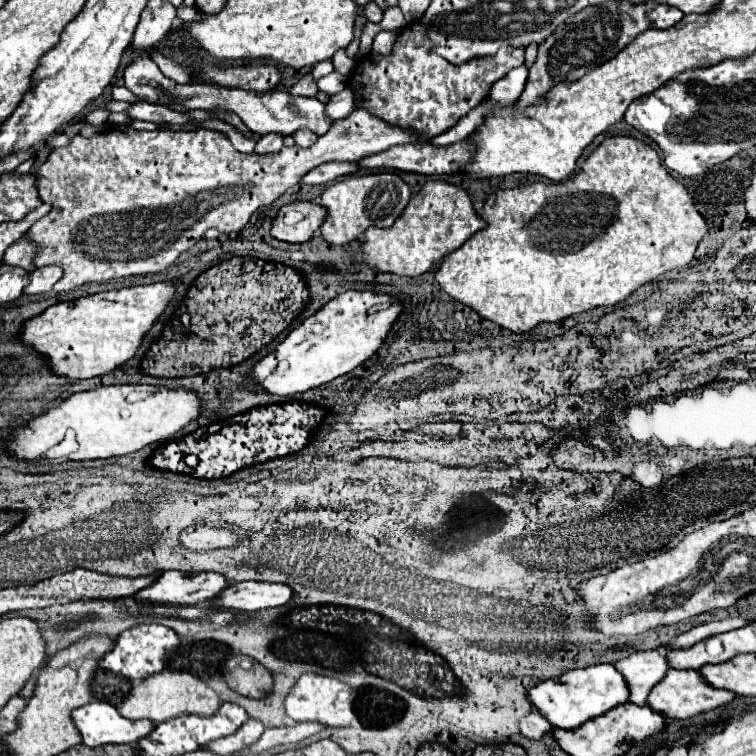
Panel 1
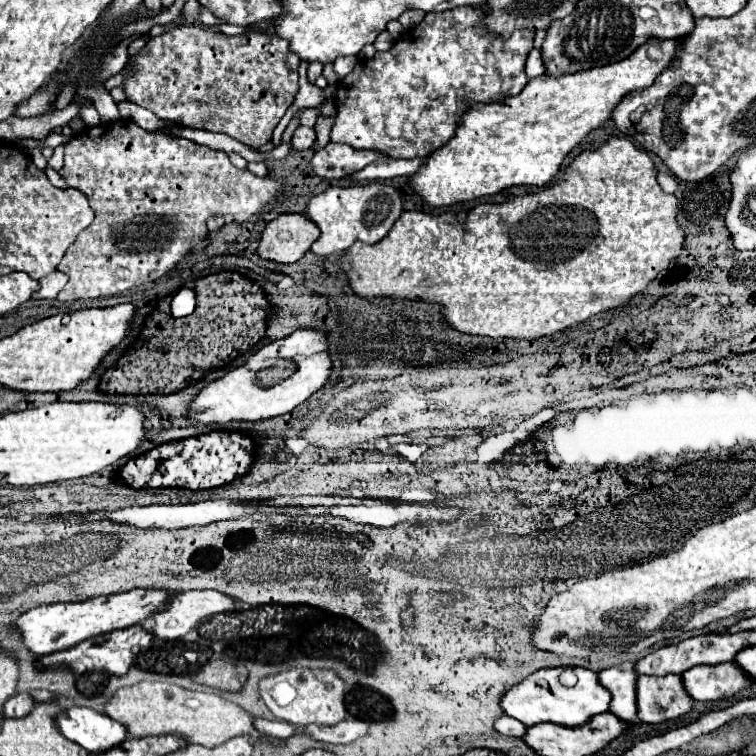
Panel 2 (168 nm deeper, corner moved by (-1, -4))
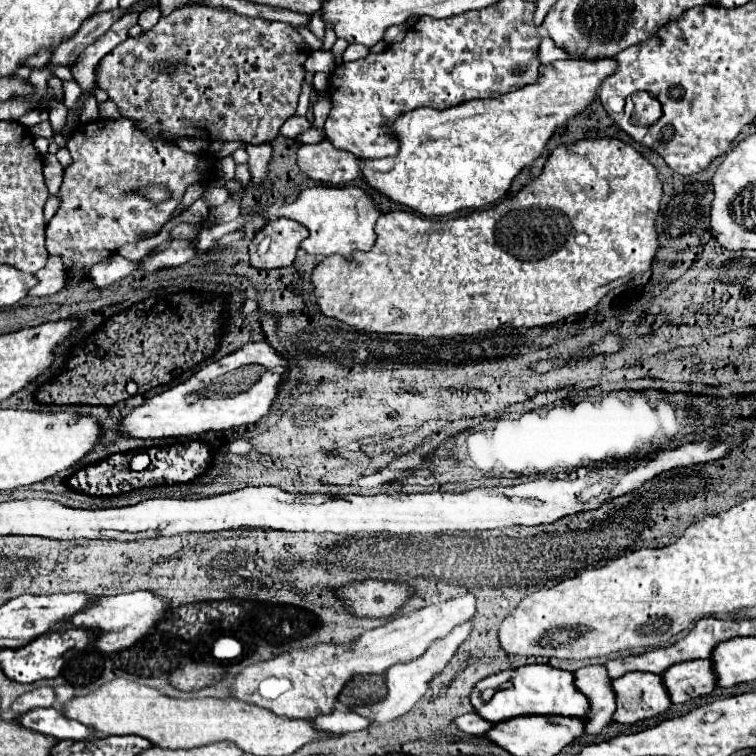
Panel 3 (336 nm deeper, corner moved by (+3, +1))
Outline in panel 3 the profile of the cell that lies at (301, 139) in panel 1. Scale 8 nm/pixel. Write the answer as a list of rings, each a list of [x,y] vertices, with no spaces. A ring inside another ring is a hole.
[[[291,116],[283,126],[281,126],[281,134],[287,138],[297,138],[301,132],[309,130],[311,122],[305,116]]]

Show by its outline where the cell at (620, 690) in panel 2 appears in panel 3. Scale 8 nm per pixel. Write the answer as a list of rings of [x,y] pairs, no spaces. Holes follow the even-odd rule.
[[[583,666],[575,672],[577,688],[591,702],[591,710],[587,714],[585,730],[587,734],[599,734],[607,724],[613,722],[613,714],[617,710],[617,696],[611,686],[611,678],[605,666]]]

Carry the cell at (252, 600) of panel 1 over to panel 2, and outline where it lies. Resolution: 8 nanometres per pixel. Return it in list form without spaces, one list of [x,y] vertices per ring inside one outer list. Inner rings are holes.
[[[219,591],[175,593],[173,599],[169,599],[169,607],[165,607],[165,611],[149,617],[153,621],[149,633],[155,641],[179,639],[185,633],[193,631],[205,617],[209,619],[217,613],[233,609],[237,609],[237,601]]]

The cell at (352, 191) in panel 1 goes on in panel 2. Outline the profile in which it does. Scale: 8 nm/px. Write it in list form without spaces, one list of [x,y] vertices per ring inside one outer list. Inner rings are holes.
[[[369,183],[369,185],[351,185],[351,187],[329,187],[327,191],[315,195],[307,203],[305,215],[319,227],[321,235],[311,245],[315,255],[341,255],[347,251],[355,241],[375,245],[381,241],[393,223],[403,213],[401,195],[397,189],[383,185],[383,183]]]

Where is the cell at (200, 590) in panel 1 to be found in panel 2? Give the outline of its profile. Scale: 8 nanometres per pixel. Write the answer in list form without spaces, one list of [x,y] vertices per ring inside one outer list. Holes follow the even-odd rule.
[[[133,589],[117,595],[107,597],[93,597],[87,601],[77,603],[55,603],[55,605],[39,605],[15,619],[15,629],[23,639],[23,645],[27,651],[35,655],[47,655],[55,651],[63,651],[67,647],[73,647],[85,639],[91,639],[93,635],[105,635],[113,629],[131,627],[141,621],[145,621],[155,611],[163,609],[167,605],[167,599],[171,597],[169,591],[155,591],[155,589]]]

